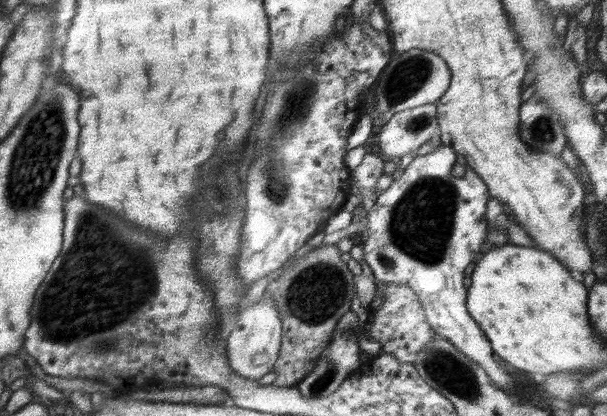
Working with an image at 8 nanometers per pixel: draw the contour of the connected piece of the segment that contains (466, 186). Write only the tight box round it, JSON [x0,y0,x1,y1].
[358,144,516,393]

